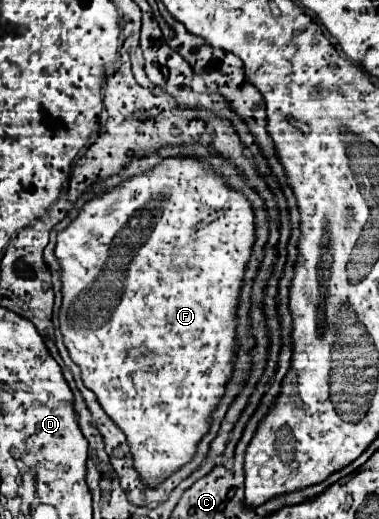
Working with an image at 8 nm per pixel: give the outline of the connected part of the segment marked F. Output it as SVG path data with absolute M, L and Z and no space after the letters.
M165 159L153 171L137 175L119 187L111 189L107 195L91 199L77 215L77 219L59 233L55 255L61 261L61 281L63 281L63 305L59 313L61 331L65 347L69 349L71 359L81 369L83 383L95 391L97 401L105 409L105 413L121 427L127 435L127 443L131 447L135 469L139 471L141 479L149 485L161 483L161 479L169 477L177 467L185 465L189 457L193 457L199 439L209 429L209 417L219 403L219 397L225 391L225 383L233 371L233 353L235 353L235 309L237 297L243 281L243 271L251 255L251 245L255 239L253 227L253 211L251 203L241 195L231 191L207 165L195 159Z

